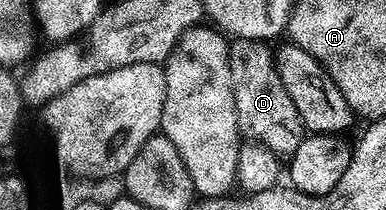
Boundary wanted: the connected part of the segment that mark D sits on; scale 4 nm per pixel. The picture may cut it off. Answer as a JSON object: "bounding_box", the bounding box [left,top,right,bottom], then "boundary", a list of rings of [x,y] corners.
{"bounding_box":[229,38,307,153],"boundary":[[[234,38],[229,44],[229,64],[235,93],[237,116],[247,128],[250,136],[256,137],[266,147],[276,153],[292,153],[301,144],[307,132],[305,122],[295,109],[295,101],[283,87],[283,81],[277,72],[275,51],[268,42],[259,39]]]}

